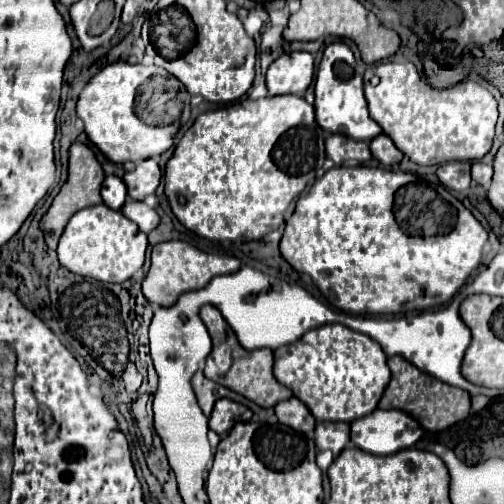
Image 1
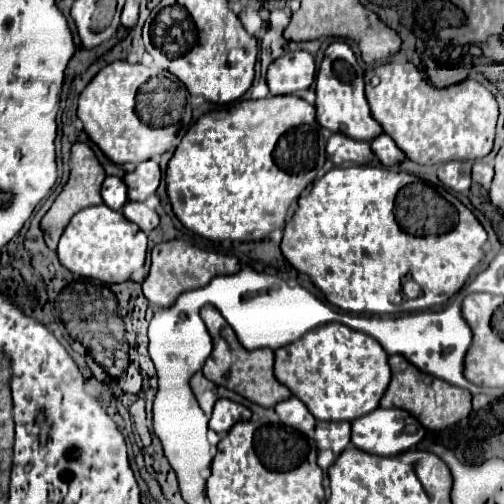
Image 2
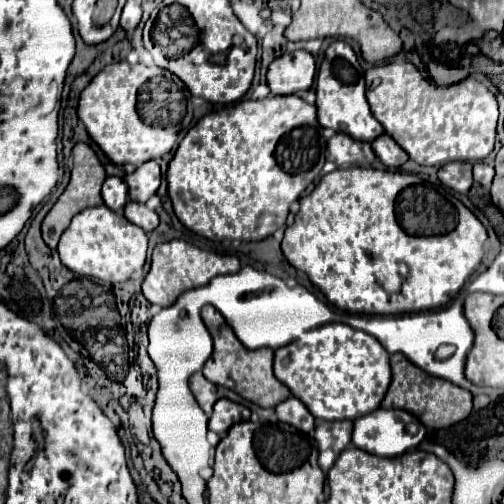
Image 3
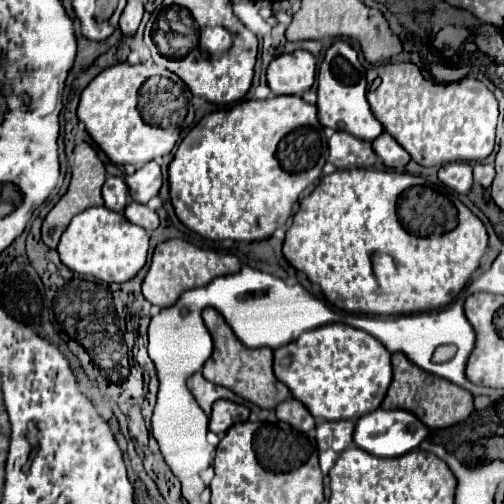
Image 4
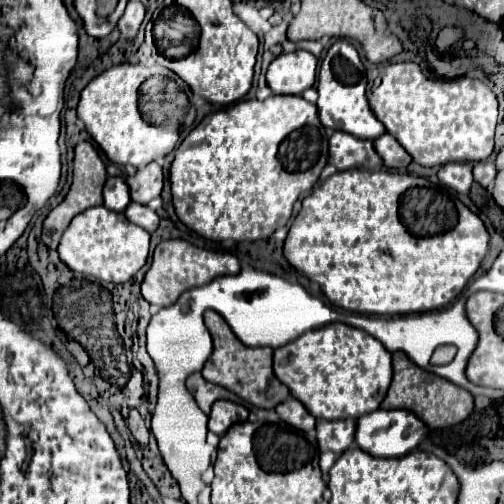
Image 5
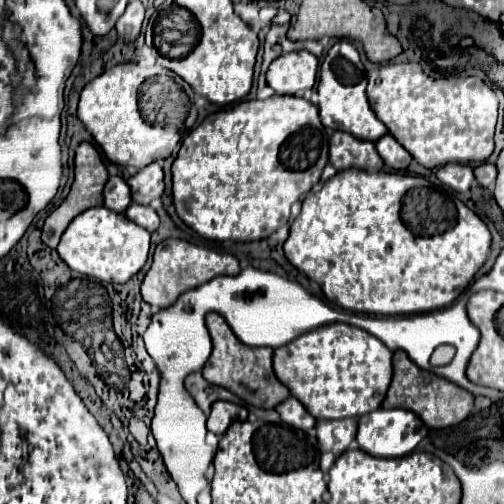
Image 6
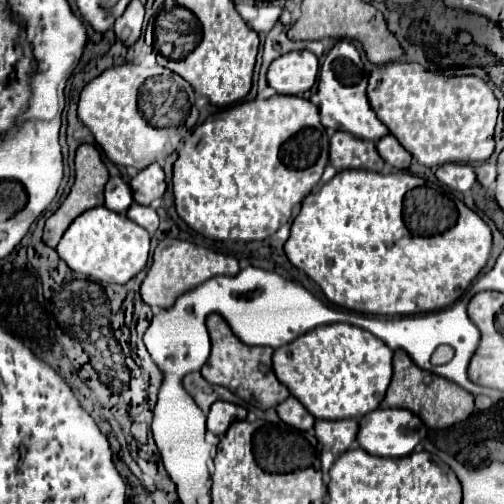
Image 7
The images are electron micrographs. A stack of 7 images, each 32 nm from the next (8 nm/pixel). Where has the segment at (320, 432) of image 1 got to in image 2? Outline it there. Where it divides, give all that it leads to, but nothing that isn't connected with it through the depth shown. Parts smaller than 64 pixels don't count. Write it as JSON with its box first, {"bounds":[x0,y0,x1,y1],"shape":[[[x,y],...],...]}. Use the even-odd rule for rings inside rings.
{"bounds":[318,422,350,456],"shape":[[[318,422],[318,450],[332,450],[336,456],[350,444],[350,422]]]}

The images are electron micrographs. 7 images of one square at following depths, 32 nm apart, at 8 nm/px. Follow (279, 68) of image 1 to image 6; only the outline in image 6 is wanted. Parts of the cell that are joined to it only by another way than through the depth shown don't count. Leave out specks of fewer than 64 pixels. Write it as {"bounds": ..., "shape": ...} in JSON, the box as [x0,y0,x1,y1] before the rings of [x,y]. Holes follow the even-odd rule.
{"bounds":[266,50,318,96],"shape":[[[300,50],[278,56],[270,64],[266,80],[276,94],[292,94],[273,96],[302,96],[306,90],[314,86],[316,70],[318,70],[318,58],[306,50]]]}

